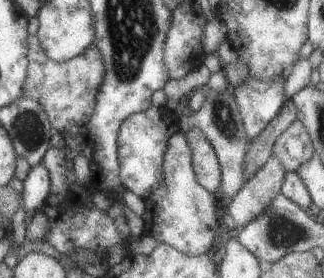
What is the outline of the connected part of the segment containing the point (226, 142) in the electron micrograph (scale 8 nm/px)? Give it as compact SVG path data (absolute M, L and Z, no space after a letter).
M208 89L205 96L206 99L197 111L193 113L187 112L187 114L181 115L179 119L180 133L183 133L186 128L197 127L210 142L210 145L215 151L221 171L218 196L222 202L226 202L231 200L235 196L235 193L238 193L238 190L245 182L243 165L249 139L241 122L239 107L229 89L223 93L216 93Z

